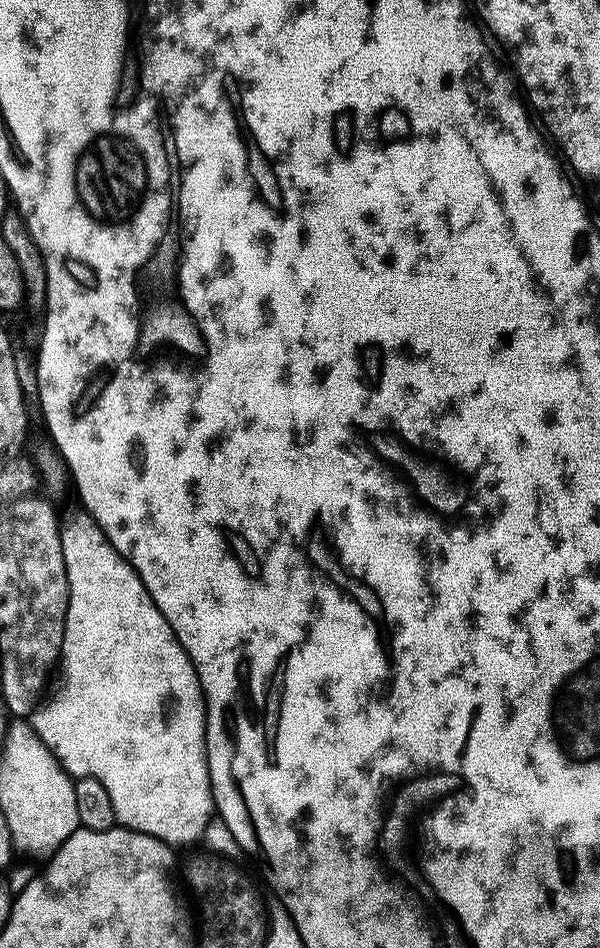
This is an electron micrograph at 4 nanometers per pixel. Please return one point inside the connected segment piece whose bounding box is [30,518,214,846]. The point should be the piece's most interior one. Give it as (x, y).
(130, 714)

